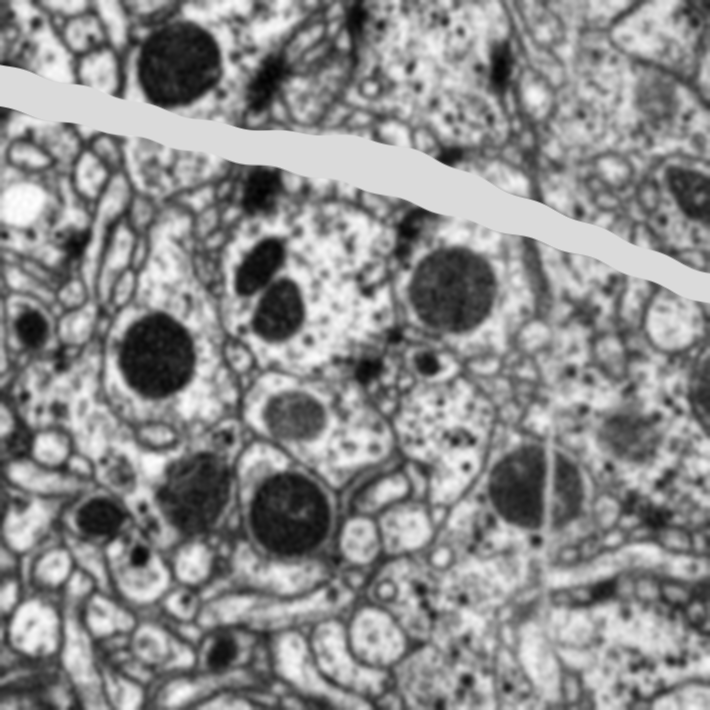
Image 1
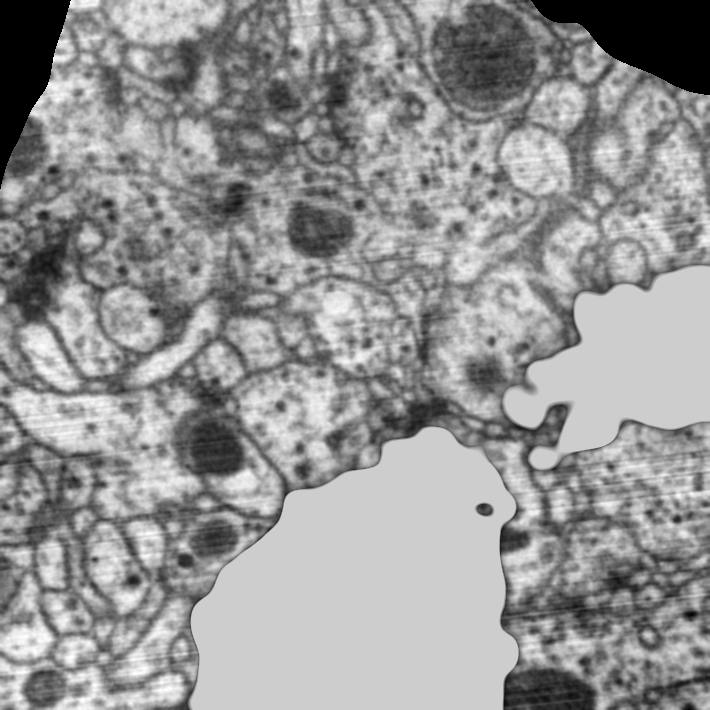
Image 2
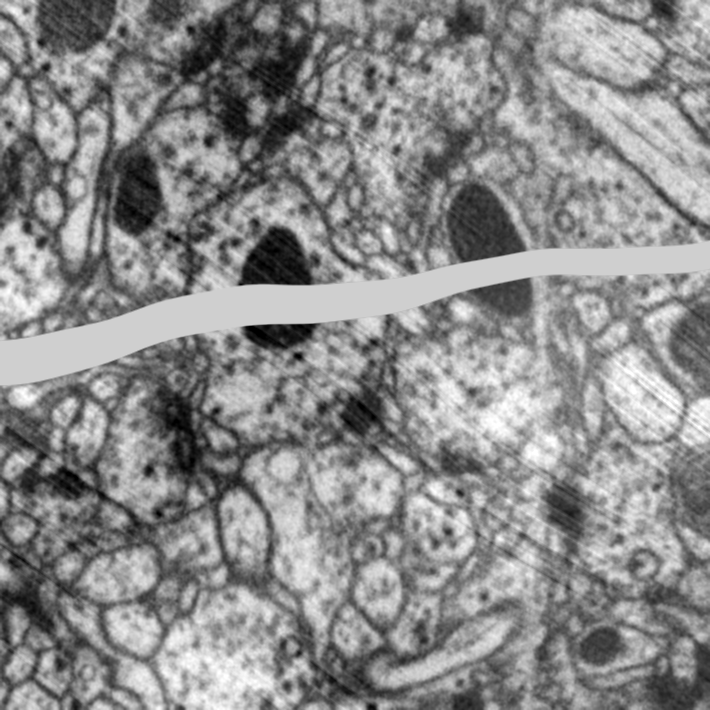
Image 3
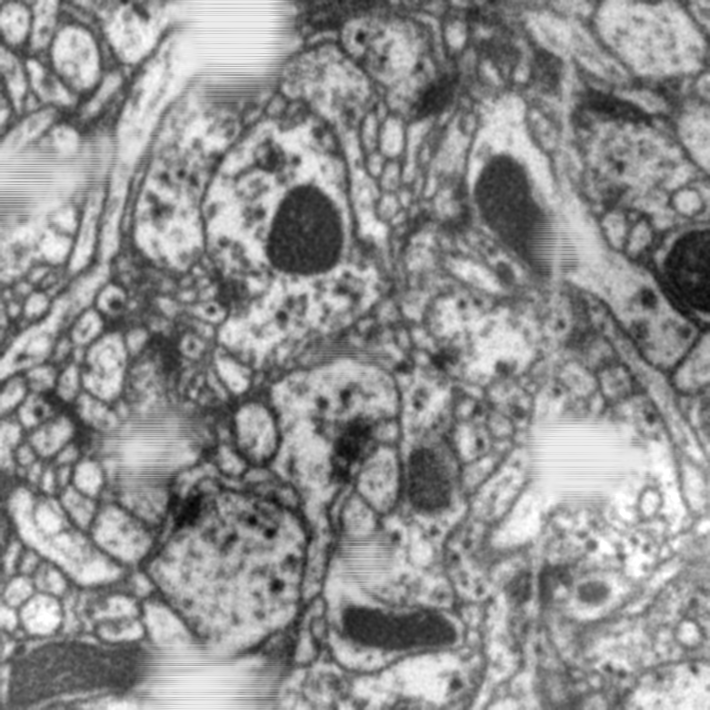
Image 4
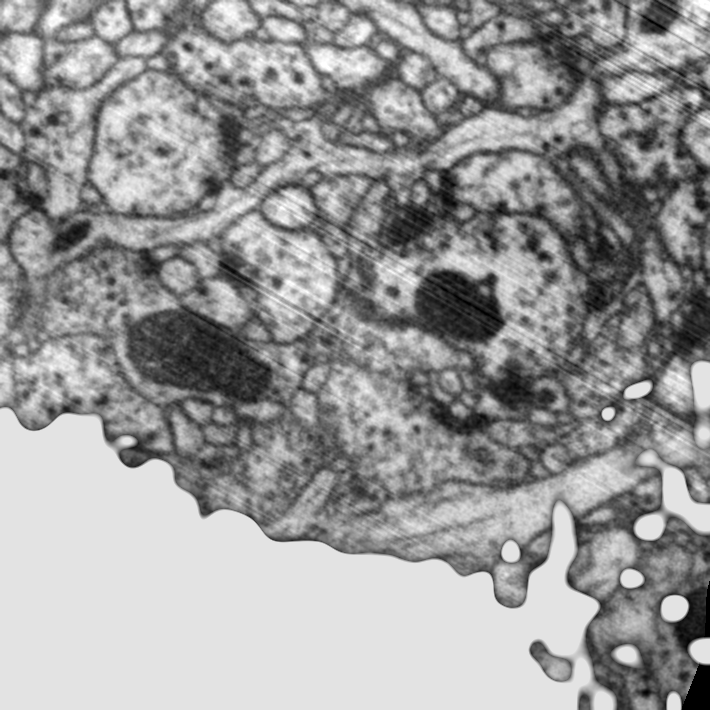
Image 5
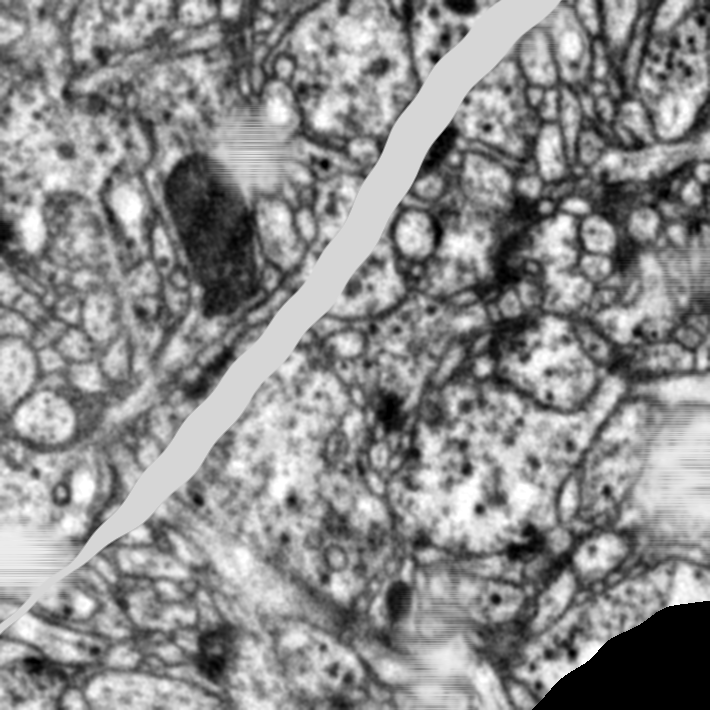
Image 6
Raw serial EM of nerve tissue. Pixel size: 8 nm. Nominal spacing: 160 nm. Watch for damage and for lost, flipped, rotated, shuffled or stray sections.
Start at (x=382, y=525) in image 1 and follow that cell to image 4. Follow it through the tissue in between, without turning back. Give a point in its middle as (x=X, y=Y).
(x=377, y=479)

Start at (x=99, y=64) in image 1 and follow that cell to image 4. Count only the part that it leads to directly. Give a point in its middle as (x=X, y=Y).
(x=74, y=52)

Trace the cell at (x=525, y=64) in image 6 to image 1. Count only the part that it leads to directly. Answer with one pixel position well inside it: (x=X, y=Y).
(x=191, y=563)

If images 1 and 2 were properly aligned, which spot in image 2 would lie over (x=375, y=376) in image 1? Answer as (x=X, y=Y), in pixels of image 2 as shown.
(x=376, y=408)

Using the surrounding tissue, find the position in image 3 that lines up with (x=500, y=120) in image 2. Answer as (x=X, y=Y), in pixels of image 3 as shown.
(x=675, y=458)

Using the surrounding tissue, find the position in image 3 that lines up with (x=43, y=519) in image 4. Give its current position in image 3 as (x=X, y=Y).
(x=36, y=603)

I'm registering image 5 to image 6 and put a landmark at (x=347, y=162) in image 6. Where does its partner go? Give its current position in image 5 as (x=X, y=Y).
(x=239, y=215)

